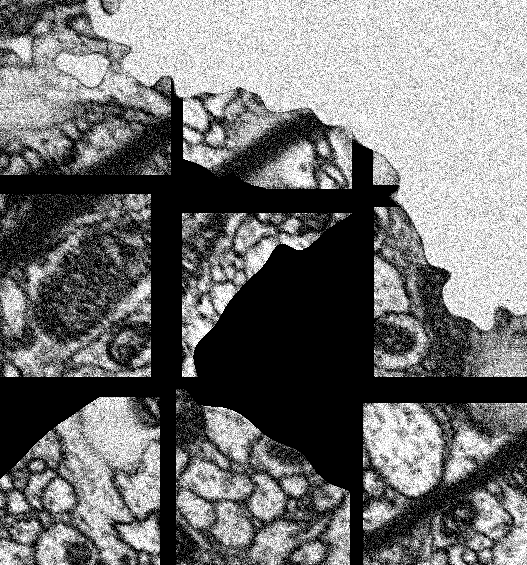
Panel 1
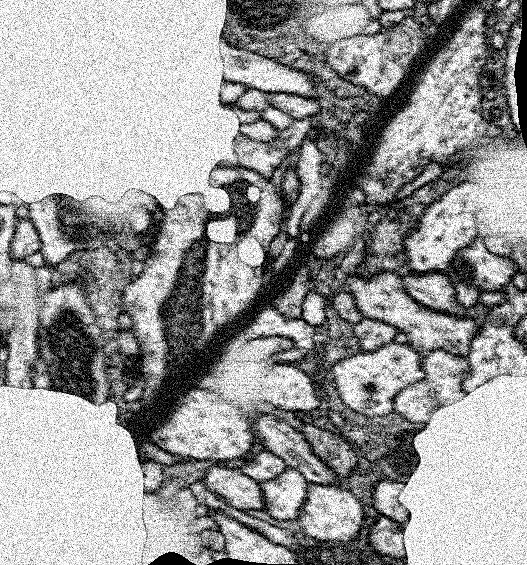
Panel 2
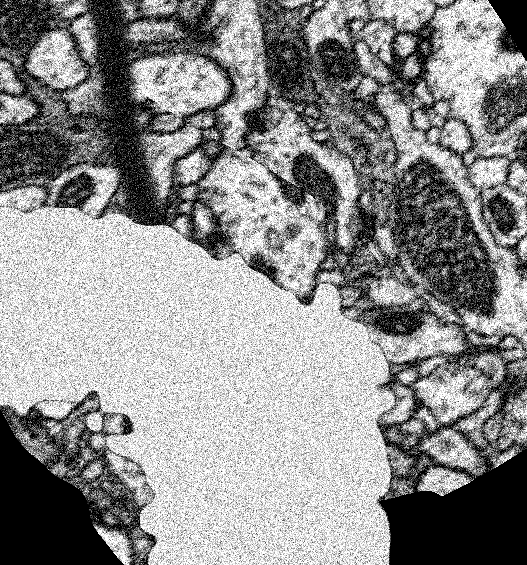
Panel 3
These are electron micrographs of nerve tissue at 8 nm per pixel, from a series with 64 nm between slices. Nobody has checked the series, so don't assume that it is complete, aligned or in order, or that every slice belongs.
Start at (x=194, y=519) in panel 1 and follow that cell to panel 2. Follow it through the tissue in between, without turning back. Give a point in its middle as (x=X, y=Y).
(x=262, y=465)

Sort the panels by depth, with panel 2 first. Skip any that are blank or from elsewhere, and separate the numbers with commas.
2, 3, 1

